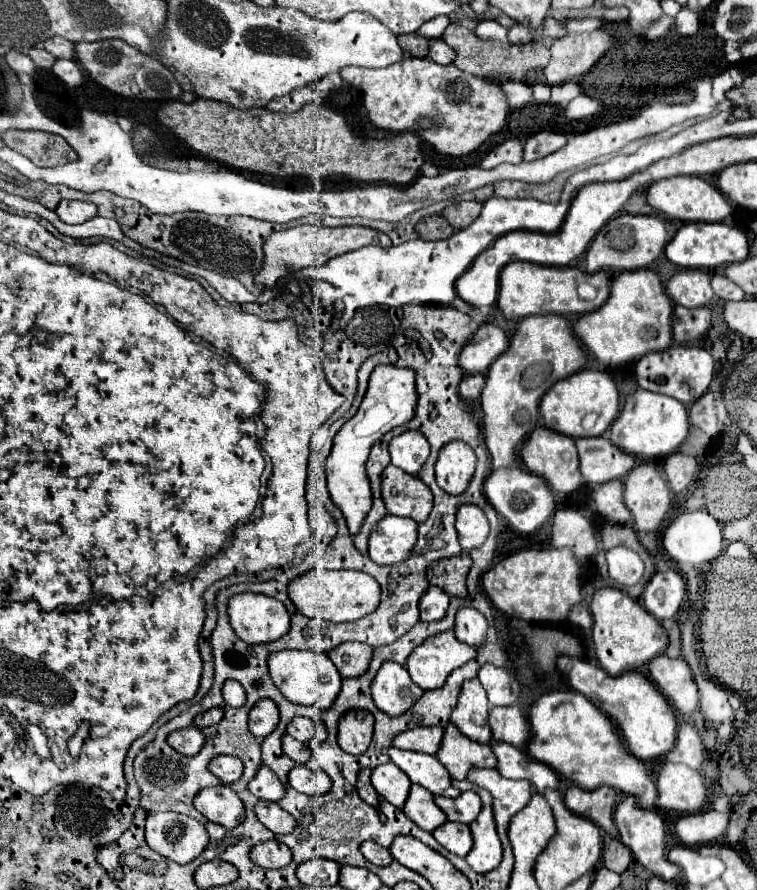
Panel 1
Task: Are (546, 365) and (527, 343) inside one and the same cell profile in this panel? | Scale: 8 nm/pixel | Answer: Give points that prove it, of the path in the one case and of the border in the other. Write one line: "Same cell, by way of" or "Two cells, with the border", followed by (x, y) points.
Same cell, by way of (537, 352)

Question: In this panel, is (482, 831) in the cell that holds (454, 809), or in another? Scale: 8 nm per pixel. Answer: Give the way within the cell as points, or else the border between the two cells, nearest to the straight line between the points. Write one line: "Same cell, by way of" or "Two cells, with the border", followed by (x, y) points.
Two cells, with the border (461, 791), (474, 791), (481, 798), (482, 811), (481, 813), (479, 813), (478, 818), (476, 818), (474, 822), (472, 822), (472, 824), (469, 825)

